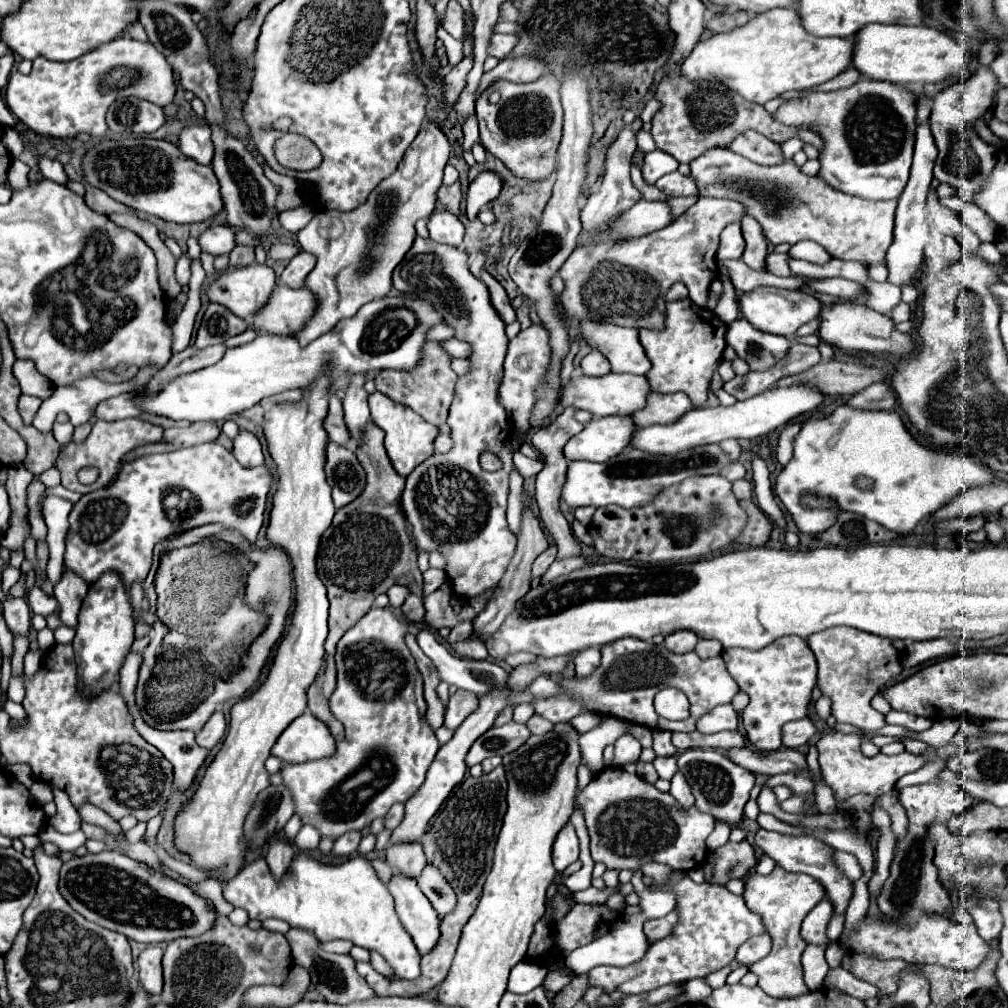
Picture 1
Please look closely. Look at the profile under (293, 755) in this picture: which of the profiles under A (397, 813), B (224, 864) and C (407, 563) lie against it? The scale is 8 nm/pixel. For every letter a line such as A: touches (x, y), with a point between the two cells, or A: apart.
A: apart
B: touches (284, 729)
C: touches (323, 723)

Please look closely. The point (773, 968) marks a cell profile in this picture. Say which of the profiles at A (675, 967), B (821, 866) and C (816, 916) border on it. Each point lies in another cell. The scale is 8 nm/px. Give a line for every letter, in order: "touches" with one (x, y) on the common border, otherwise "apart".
A: touches (755, 913)
B: touches (807, 875)
C: touches (803, 920)

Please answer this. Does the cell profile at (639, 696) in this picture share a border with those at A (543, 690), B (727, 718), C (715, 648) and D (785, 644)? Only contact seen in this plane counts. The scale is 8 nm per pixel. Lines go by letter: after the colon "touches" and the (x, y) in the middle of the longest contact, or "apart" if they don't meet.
A: touches (549, 696)
B: touches (710, 711)
C: touches (705, 658)
D: touches (729, 673)

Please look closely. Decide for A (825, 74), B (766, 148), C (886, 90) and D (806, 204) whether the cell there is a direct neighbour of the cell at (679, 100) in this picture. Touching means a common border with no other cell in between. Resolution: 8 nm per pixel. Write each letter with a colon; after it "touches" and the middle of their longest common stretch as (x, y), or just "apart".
A: touches (707, 80)
B: touches (759, 133)
C: touches (789, 125)
D: touches (706, 151)

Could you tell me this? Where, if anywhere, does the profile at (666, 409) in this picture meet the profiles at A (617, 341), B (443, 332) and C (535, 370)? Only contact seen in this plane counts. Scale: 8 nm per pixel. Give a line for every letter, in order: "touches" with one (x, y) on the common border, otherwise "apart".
A: apart
B: apart
C: apart

